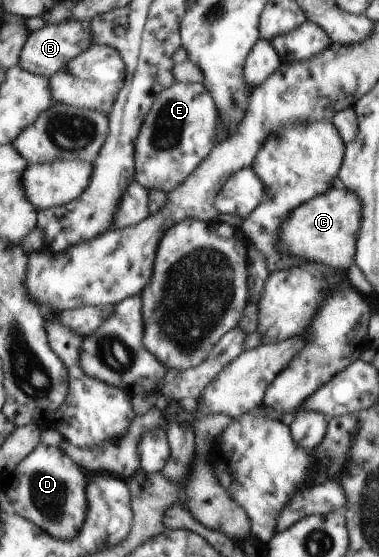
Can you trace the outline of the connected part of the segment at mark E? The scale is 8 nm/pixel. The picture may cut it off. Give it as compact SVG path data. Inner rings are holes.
M174 82L172 86L165 88L152 101L153 108L145 119L141 134L136 142L136 170L135 180L145 185L148 190L170 193L188 179L213 152L217 146L218 108L213 95L202 83Z

